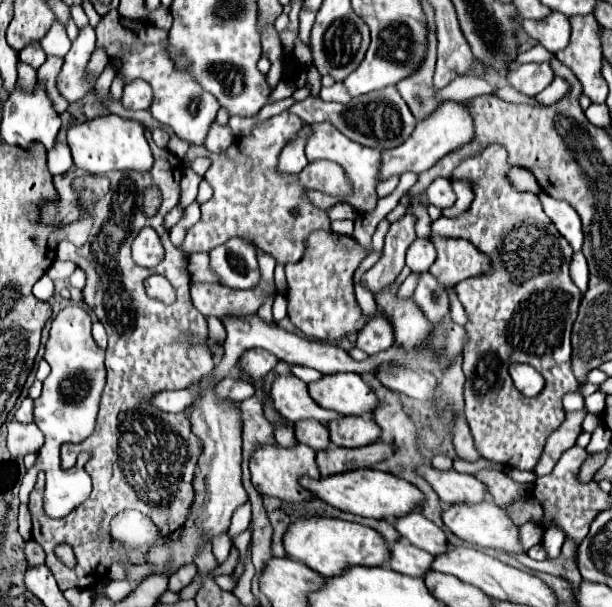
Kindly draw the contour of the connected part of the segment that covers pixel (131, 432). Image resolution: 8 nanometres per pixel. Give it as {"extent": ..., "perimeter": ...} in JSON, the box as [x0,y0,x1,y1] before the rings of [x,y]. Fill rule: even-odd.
{"extent":[30,130,214,590],"perimeter":[[[146,130],[146,138],[148,144],[152,148],[154,154],[154,164],[152,170],[148,170],[148,174],[140,174],[140,172],[108,172],[110,178],[110,190],[108,194],[104,194],[98,200],[92,200],[86,192],[78,192],[74,190],[72,182],[74,176],[72,172],[54,176],[54,188],[58,192],[58,198],[54,202],[44,202],[40,206],[40,224],[50,224],[50,226],[68,226],[72,222],[76,222],[80,218],[80,210],[88,208],[92,212],[94,224],[92,224],[92,232],[88,236],[86,246],[82,246],[82,256],[88,262],[90,270],[86,270],[86,274],[90,276],[88,284],[82,290],[84,302],[94,310],[94,314],[98,316],[98,320],[104,324],[106,332],[108,332],[108,350],[106,350],[106,386],[102,392],[102,400],[100,400],[100,412],[98,412],[98,420],[96,420],[96,430],[92,436],[88,436],[84,442],[80,444],[64,444],[60,458],[62,458],[62,468],[72,468],[76,464],[76,458],[80,452],[90,452],[90,460],[86,462],[86,472],[92,478],[92,494],[90,498],[80,504],[80,508],[72,510],[72,514],[68,514],[66,518],[62,518],[62,522],[50,522],[50,518],[44,514],[44,472],[38,474],[36,486],[30,494],[30,514],[32,514],[32,538],[44,548],[46,552],[46,566],[52,570],[60,590],[68,590],[68,588],[92,588],[96,584],[102,584],[106,578],[106,572],[112,564],[112,560],[118,558],[118,554],[114,552],[116,546],[108,534],[108,522],[110,518],[114,518],[118,512],[126,510],[126,508],[134,508],[140,510],[142,514],[146,514],[148,518],[152,518],[152,522],[160,528],[160,532],[166,536],[174,530],[178,530],[188,514],[188,508],[192,504],[192,478],[194,478],[194,468],[196,468],[196,460],[200,456],[200,442],[198,438],[190,432],[190,424],[188,424],[188,414],[180,412],[180,414],[168,414],[168,412],[160,412],[154,410],[152,406],[144,404],[144,394],[154,394],[160,390],[182,390],[188,388],[192,382],[196,382],[198,378],[210,374],[214,370],[214,362],[212,362],[212,354],[208,354],[208,350],[204,348],[192,348],[188,344],[182,342],[182,334],[188,332],[196,332],[200,336],[208,334],[206,328],[206,318],[192,306],[190,300],[190,274],[184,272],[184,254],[170,242],[168,232],[162,226],[162,218],[178,204],[180,198],[180,178],[182,178],[182,160],[172,154],[166,148],[158,148],[152,138],[150,138],[150,130]],[[148,186],[158,186],[162,192],[162,206],[158,208],[158,212],[154,216],[146,216],[142,210],[142,202],[144,202],[144,190]],[[142,228],[154,228],[158,232],[158,236],[162,238],[162,246],[166,250],[164,260],[156,266],[156,268],[142,268],[132,260],[130,254],[130,246],[132,240],[138,236],[138,232]],[[152,274],[160,274],[166,276],[174,290],[176,290],[176,300],[174,304],[166,304],[162,300],[154,300],[146,294],[144,290],[144,280]],[[60,544],[68,544],[74,550],[76,556],[76,566],[68,568],[64,562],[58,560],[58,556],[54,554],[54,548]]]}

